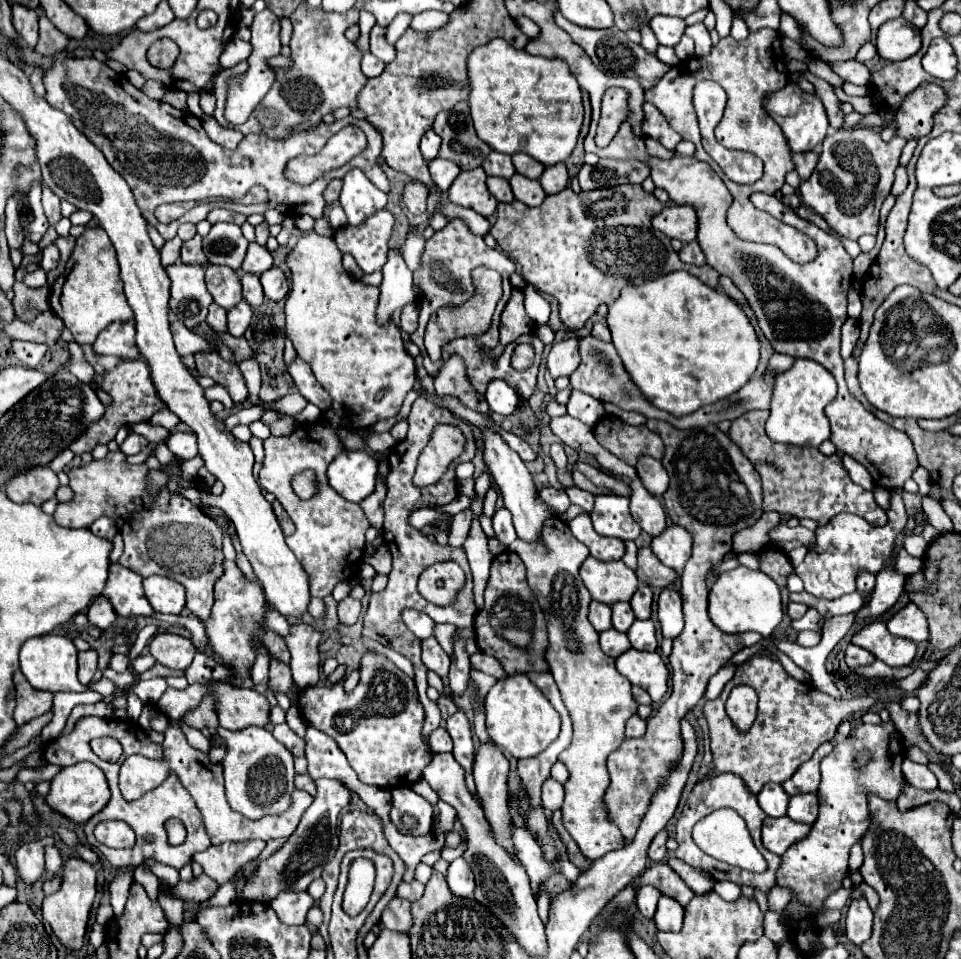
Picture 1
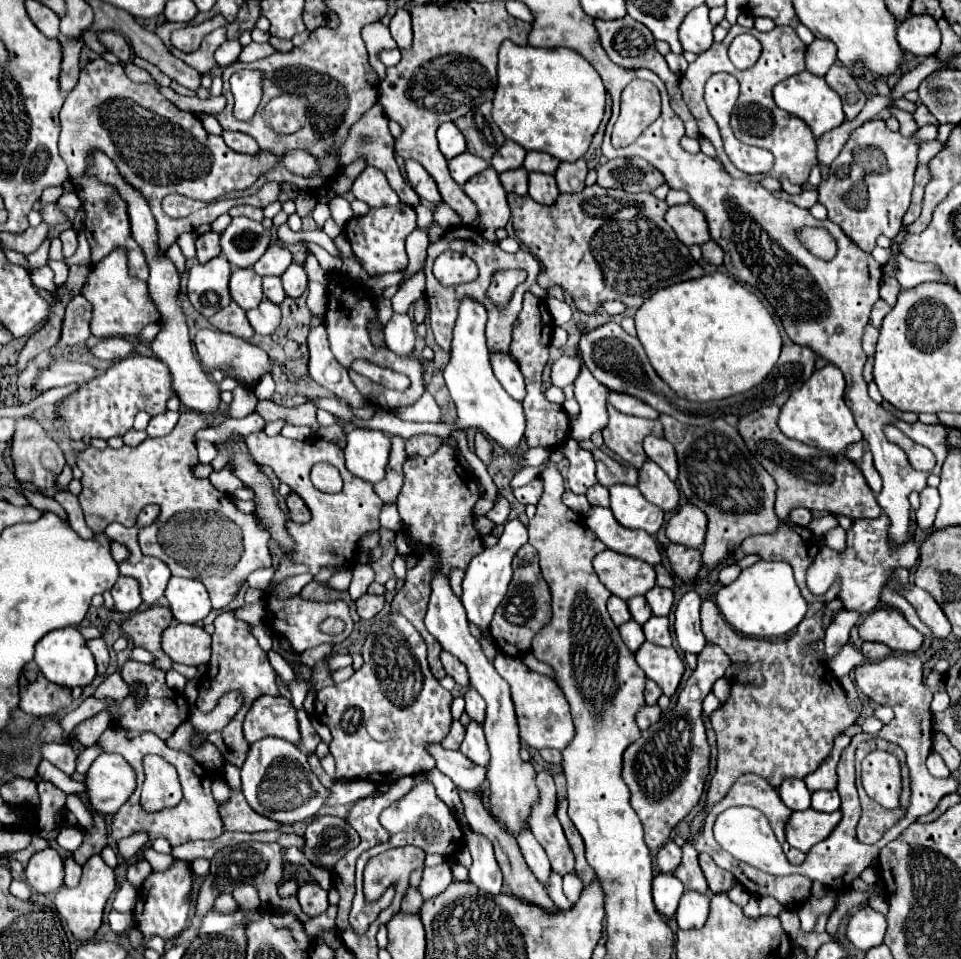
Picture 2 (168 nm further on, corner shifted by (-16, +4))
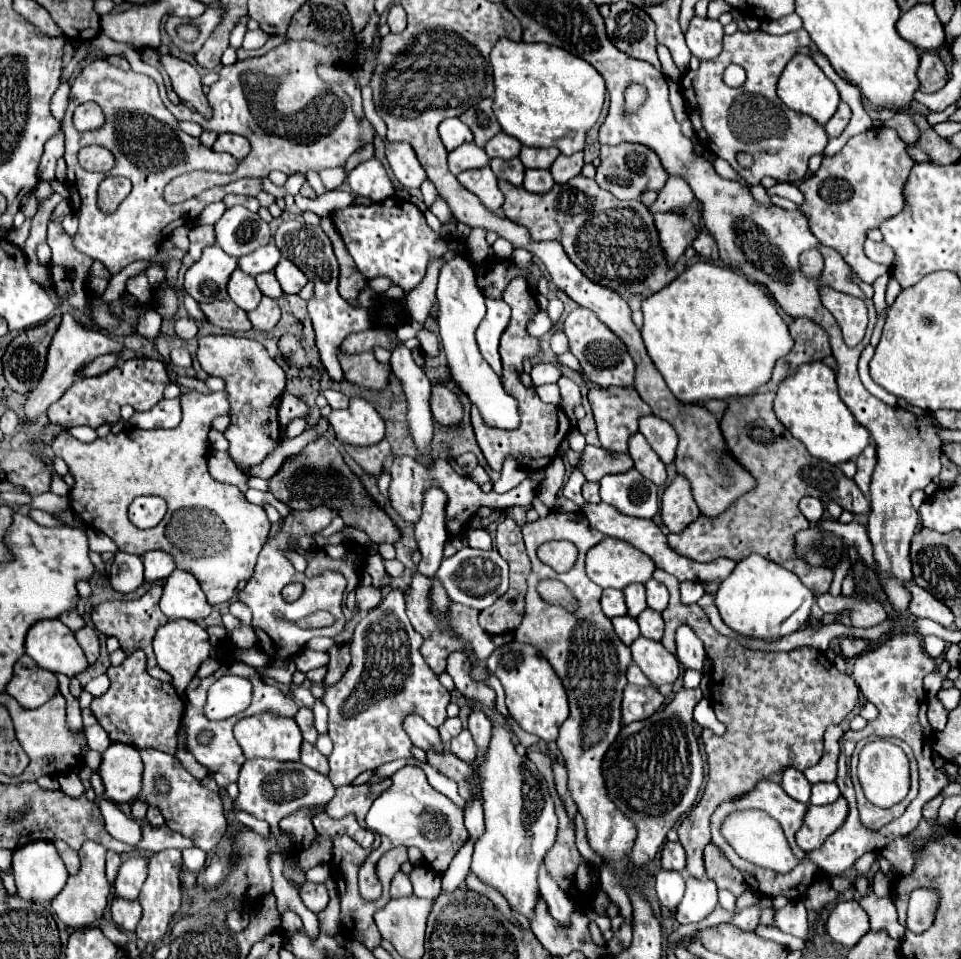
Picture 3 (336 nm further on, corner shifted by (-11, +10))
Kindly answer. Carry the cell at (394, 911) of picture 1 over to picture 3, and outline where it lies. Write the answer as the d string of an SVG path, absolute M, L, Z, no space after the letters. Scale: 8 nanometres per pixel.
M397 872L393 882L391 882L391 896L393 898L405 898L405 896L411 896L413 890L411 890L411 880L407 874L403 872Z

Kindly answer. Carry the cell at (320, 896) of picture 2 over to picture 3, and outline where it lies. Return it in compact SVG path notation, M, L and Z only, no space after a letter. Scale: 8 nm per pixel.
M305 882L301 888L299 888L299 896L303 900L303 904L311 910L311 912L321 912L327 902L329 902L329 896L327 896L327 888L323 884L313 884L313 882Z

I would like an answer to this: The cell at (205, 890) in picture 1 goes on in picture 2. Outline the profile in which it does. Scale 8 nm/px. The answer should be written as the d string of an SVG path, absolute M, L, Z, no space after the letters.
M242 884L238 886L232 896L238 900L238 904L242 908L260 908L260 898L258 898L258 890L250 884Z

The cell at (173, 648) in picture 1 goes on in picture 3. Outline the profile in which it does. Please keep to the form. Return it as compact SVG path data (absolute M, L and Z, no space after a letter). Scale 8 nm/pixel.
M173 620L173 622L167 622L157 628L153 648L155 648L155 656L157 656L159 666L173 676L173 686L175 686L177 694L183 695L187 684L195 676L199 664L209 658L211 642L209 642L205 628L201 628L199 624L195 624L191 620Z

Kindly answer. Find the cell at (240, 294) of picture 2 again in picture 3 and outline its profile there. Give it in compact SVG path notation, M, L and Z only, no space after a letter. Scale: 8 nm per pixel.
M237 268L231 278L229 278L229 284L227 284L227 290L229 290L229 296L231 300L243 308L245 312L253 310L255 306L259 306L263 294L259 290L259 286L255 284L255 278L245 274L241 268Z

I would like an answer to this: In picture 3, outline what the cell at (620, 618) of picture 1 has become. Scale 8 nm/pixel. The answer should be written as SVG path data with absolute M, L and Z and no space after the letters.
M631 584L623 590L625 594L625 600L627 600L627 608L629 608L629 614L633 618L637 618L645 608L647 608L647 602L645 602L645 586L643 584Z

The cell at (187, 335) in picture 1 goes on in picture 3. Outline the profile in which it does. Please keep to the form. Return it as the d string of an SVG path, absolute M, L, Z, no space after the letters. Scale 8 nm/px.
M227 334L201 336L197 360L209 376L219 376L227 382L231 398L231 426L227 428L225 438L229 440L231 460L245 472L251 466L257 466L281 442L277 408L285 388L285 372L257 340Z

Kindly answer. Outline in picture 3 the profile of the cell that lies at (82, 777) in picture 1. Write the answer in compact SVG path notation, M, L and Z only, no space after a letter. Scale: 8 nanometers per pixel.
M119 742L111 744L103 752L103 760L97 772L105 786L103 796L115 804L131 802L141 790L143 762L135 746L127 746Z

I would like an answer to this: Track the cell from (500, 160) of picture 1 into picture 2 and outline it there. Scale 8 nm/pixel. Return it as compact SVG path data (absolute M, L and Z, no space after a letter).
M506 140L506 142L496 150L496 154L492 156L490 164L492 164L498 172L516 170L516 168L522 166L524 156L526 156L526 150L524 150L520 144Z

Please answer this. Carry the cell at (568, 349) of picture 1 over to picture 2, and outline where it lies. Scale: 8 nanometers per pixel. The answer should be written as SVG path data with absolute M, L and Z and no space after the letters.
M562 356L552 364L552 386L564 388L576 380L580 372L580 360L576 356Z

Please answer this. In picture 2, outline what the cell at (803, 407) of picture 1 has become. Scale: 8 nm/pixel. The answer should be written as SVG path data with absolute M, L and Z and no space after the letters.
M828 364L822 370L816 370L804 386L800 386L786 404L782 406L778 426L784 436L798 440L802 444L812 444L814 448L830 454L830 456L840 456L846 454L846 448L854 442L864 442L862 432L858 430L852 412L846 408L844 402L844 376L840 368L834 364Z

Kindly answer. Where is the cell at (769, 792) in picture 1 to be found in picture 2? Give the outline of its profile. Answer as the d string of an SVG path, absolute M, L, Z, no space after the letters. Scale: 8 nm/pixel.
M788 778L778 788L782 802L792 810L808 810L810 808L810 790L798 778Z

